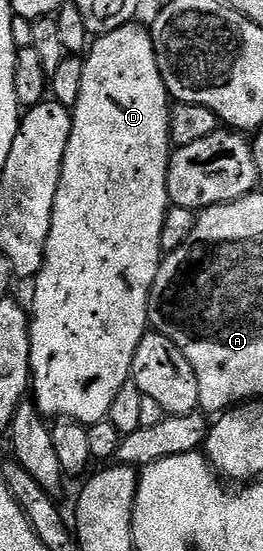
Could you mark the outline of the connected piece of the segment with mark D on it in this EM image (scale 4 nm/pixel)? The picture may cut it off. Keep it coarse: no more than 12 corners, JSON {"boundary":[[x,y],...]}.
{"boundary":[[94,38],[35,276],[31,399],[108,420],[150,330],[171,96]]}

